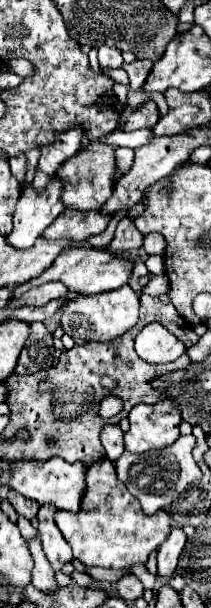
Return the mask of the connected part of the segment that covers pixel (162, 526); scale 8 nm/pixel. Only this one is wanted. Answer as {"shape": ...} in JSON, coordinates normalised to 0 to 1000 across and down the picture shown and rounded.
{"shape":[[[483,753],[417,770],[417,806],[389,819],[379,842],[265,842],[256,855],[389,928],[559,938],[682,928],[806,878],[806,845],[787,839],[749,839],[701,849],[654,832],[626,832],[626,813],[559,789],[540,763],[512,760],[512,753]]]}

